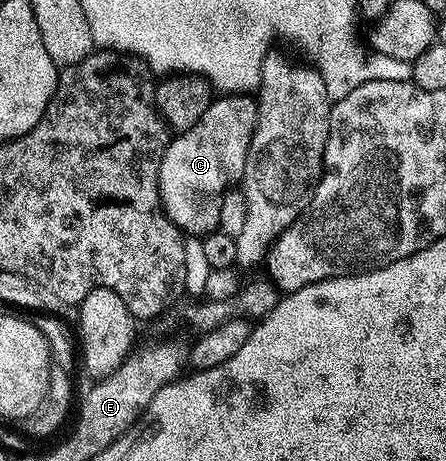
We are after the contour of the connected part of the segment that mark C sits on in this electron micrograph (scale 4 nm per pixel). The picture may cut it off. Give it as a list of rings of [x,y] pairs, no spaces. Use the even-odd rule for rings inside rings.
[[[252,94],[227,95],[214,98],[207,113],[191,125],[191,129],[174,134],[159,165],[157,184],[161,208],[173,224],[193,237],[204,237],[220,228],[222,195],[230,186],[229,174],[244,168],[249,139],[257,120],[257,104]]]

